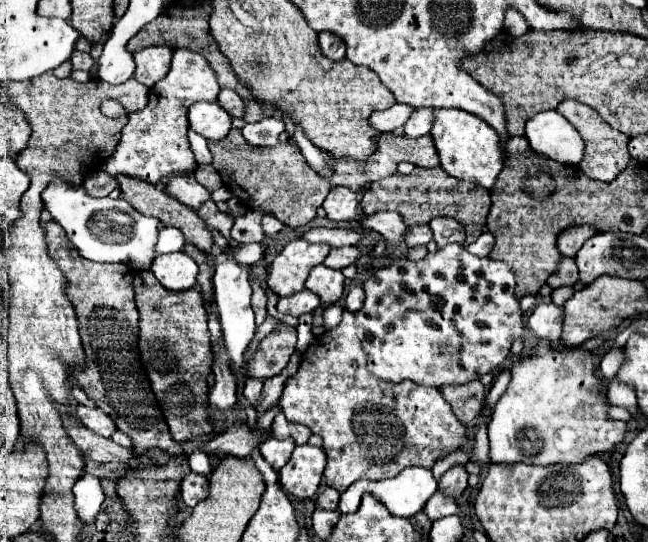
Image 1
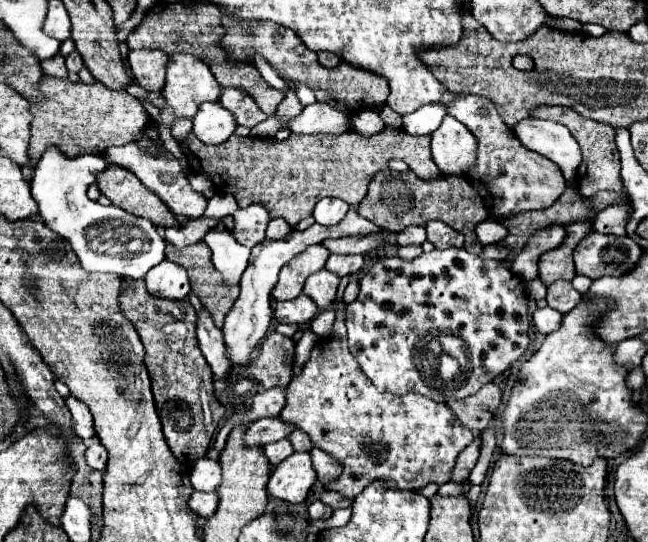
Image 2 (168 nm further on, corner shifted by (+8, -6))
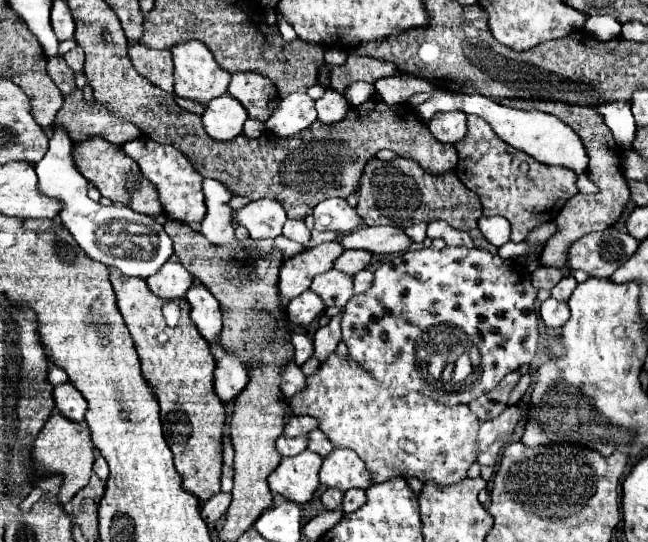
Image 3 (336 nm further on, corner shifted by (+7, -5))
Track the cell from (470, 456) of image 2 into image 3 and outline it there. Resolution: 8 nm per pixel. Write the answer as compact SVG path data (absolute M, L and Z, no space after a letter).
M510 406L498 418L482 422L476 440L476 462L494 466L500 448L508 442L516 422L520 420L520 408Z

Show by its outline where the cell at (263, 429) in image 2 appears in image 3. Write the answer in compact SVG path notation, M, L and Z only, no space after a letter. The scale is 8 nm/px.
M290 416L284 422L284 434L286 436L300 436L300 434L308 434L316 426L318 426L318 422L310 416Z

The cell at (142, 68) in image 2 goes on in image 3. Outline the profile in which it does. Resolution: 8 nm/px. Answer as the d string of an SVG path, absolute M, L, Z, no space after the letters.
M132 44L130 50L130 60L134 68L148 78L154 86L162 88L164 92L172 94L172 52L170 50L152 50L140 44Z

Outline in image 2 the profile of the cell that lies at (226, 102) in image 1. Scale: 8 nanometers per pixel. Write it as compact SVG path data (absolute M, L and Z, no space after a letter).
M227 87L219 99L227 109L231 109L231 113L235 115L237 123L239 125L245 125L245 127L255 127L257 123L265 121L267 115L261 113L259 105L255 103L255 99L245 93L243 89L237 89L237 87Z

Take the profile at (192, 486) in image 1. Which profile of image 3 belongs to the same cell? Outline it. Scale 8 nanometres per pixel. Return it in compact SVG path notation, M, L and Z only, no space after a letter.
M224 492L214 494L210 500L206 500L206 502L200 506L200 516L202 516L202 520L204 520L206 524L216 522L218 518L222 518L222 516L226 514L228 506L230 506L230 494L224 494Z

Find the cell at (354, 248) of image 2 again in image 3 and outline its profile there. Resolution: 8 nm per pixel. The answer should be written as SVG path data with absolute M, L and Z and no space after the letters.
M366 226L362 230L354 230L346 234L340 244L346 250L368 250L372 254L392 254L392 252L402 252L408 250L412 240L404 234L404 230L394 228L394 226Z

